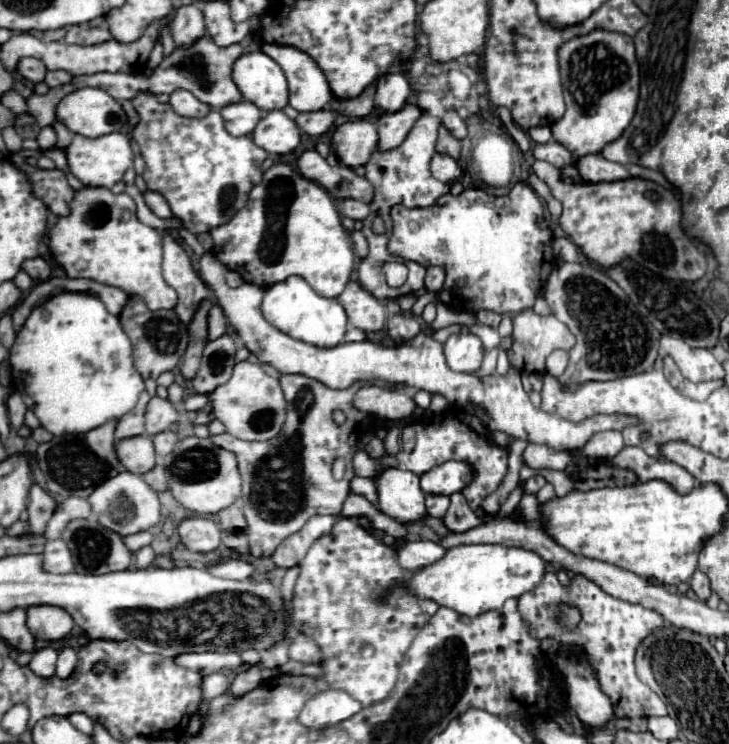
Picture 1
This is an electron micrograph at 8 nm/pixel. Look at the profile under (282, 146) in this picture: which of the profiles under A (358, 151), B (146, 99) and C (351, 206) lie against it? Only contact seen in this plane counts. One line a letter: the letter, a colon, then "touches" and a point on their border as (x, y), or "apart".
A: apart
B: touches (260, 146)
C: apart

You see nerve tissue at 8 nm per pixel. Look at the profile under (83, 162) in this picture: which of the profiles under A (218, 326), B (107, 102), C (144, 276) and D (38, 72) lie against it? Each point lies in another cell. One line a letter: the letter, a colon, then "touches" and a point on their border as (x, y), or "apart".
A: apart
B: touches (99, 136)
C: touches (105, 187)
D: apart

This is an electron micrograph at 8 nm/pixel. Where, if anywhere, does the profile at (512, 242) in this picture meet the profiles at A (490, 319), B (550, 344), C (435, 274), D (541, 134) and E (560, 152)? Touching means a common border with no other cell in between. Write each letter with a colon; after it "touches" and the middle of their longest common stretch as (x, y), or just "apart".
A: touches (488, 310)
B: touches (521, 310)
C: touches (445, 274)
D: apart
E: apart

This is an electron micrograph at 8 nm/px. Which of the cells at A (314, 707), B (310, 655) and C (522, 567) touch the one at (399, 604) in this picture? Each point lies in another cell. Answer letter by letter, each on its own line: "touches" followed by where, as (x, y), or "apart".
A: touches (348, 694)
B: touches (313, 641)
C: touches (407, 576)

